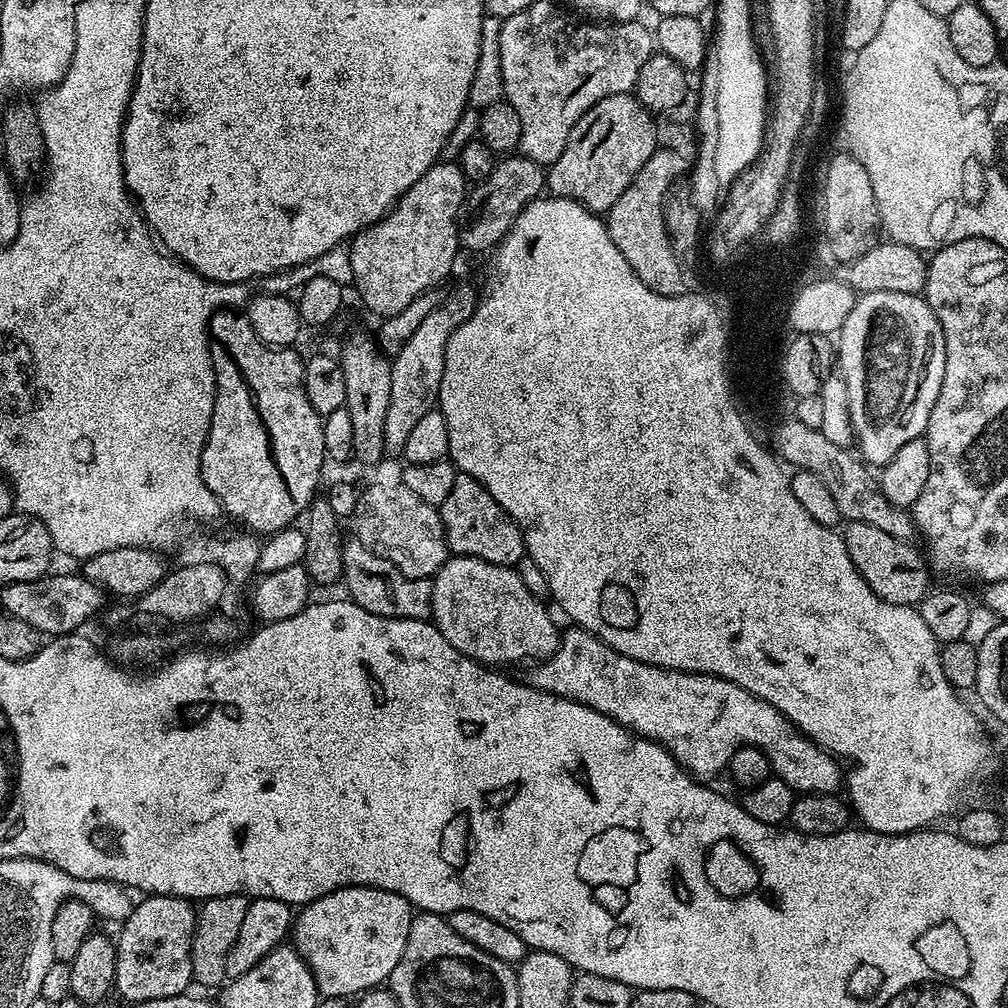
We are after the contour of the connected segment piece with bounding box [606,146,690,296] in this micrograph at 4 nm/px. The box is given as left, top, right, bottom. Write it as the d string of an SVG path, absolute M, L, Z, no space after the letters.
M664 146L657 147L656 152L646 158L646 166L642 166L642 170L638 170L632 177L630 186L622 190L622 198L618 198L618 202L614 202L614 206L606 214L608 233L614 246L618 246L618 254L622 254L626 262L630 262L634 274L638 274L641 282L663 296L674 296L674 291L679 287L679 277L675 260L672 260L664 241L660 224L660 197L672 176L688 172L689 168L689 161L684 161L682 153Z

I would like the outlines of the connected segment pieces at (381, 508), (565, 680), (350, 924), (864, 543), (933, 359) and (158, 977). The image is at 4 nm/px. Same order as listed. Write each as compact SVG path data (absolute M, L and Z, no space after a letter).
M374 484L360 492L352 515L356 524L355 537L372 553L392 562L402 574L410 578L429 579L449 556L444 527L439 511L415 498L404 484Z
M572 626L569 629L569 632L565 631L560 637L559 650L548 660L537 663L533 667L536 669L526 676L527 683L532 687L567 700L577 700L582 706L590 706L606 714L614 722L618 722L621 728L631 728L636 735L663 746L684 767L685 772L697 778L723 773L732 755L749 744L768 755L773 773L796 789L797 793L832 794L837 791L839 784L841 787L841 761L833 753L817 746L809 736L803 736L800 729L795 728L774 706L770 706L770 702L750 694L750 690L742 690L742 686L726 678L697 672L679 672L626 658L585 628Z
M339 888L303 905L295 913L290 940L301 958L308 963L321 997L356 998L383 985L391 977L394 966L398 966L398 958L402 958L402 950L406 950L406 938L410 934L413 915L411 902L390 890Z
M857 520L847 521L843 525L842 535L846 554L850 554L850 562L854 562L858 574L862 574L862 578L870 586L870 590L878 594L878 598L891 604L916 606L928 595L930 564L921 553L920 557L915 552L917 549L913 545L898 542L898 538L886 534L886 530L878 530L878 526L866 526L866 522Z
M866 292L857 299L854 310L850 310L850 314L846 314L846 322L840 327L838 339L840 339L840 344L838 340L838 372L846 382L846 392L850 402L850 422L859 455L869 465L883 466L890 462L890 458L894 458L894 454L898 454L901 446L906 446L906 442L921 439L927 433L930 410L934 410L934 402L938 402L938 390L942 390L942 378L946 374L946 338L940 325L940 319L934 314L934 310L930 310L923 295Z
M145 895L144 900L133 907L125 920L119 925L120 937L115 937L116 946L116 982L115 995L129 1000L132 1006L142 1002L150 1002L158 998L183 996L189 991L188 984L192 979L192 935L196 929L197 909L193 901L184 900L181 896L150 896Z

